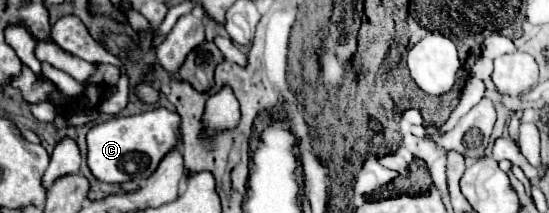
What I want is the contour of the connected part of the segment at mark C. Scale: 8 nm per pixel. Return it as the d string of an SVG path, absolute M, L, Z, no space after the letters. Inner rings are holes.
M164 108L144 112L128 118L112 118L102 124L94 124L88 130L88 166L92 174L108 184L122 184L130 180L146 180L162 160L166 152L176 146L176 130L180 126L180 118L176 112L168 112Z

